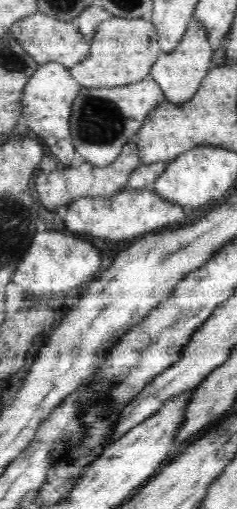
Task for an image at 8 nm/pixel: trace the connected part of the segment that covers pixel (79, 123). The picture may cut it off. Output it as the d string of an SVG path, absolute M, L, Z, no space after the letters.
M151 77L130 84L111 89L82 87L72 103L70 134L75 149L86 161L91 161L96 166L111 165L111 162L119 157L123 145L134 140L151 109L159 102L166 101L161 87Z

